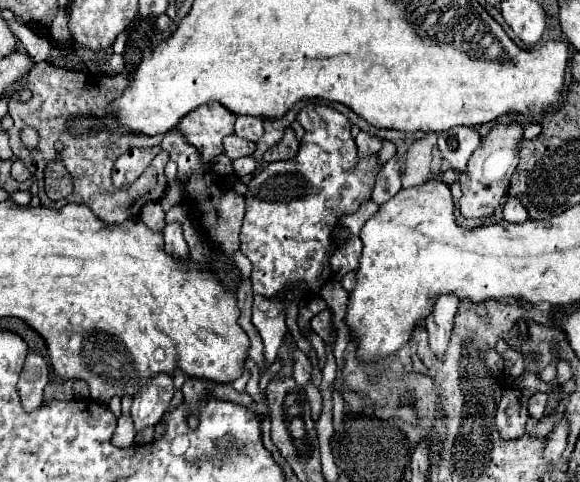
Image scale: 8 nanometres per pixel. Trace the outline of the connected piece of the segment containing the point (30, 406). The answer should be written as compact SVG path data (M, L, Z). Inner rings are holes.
M31 351L27 355L25 367L17 383L21 403L23 407L27 407L27 411L33 411L43 403L43 389L47 383L49 383L49 367L41 353Z

